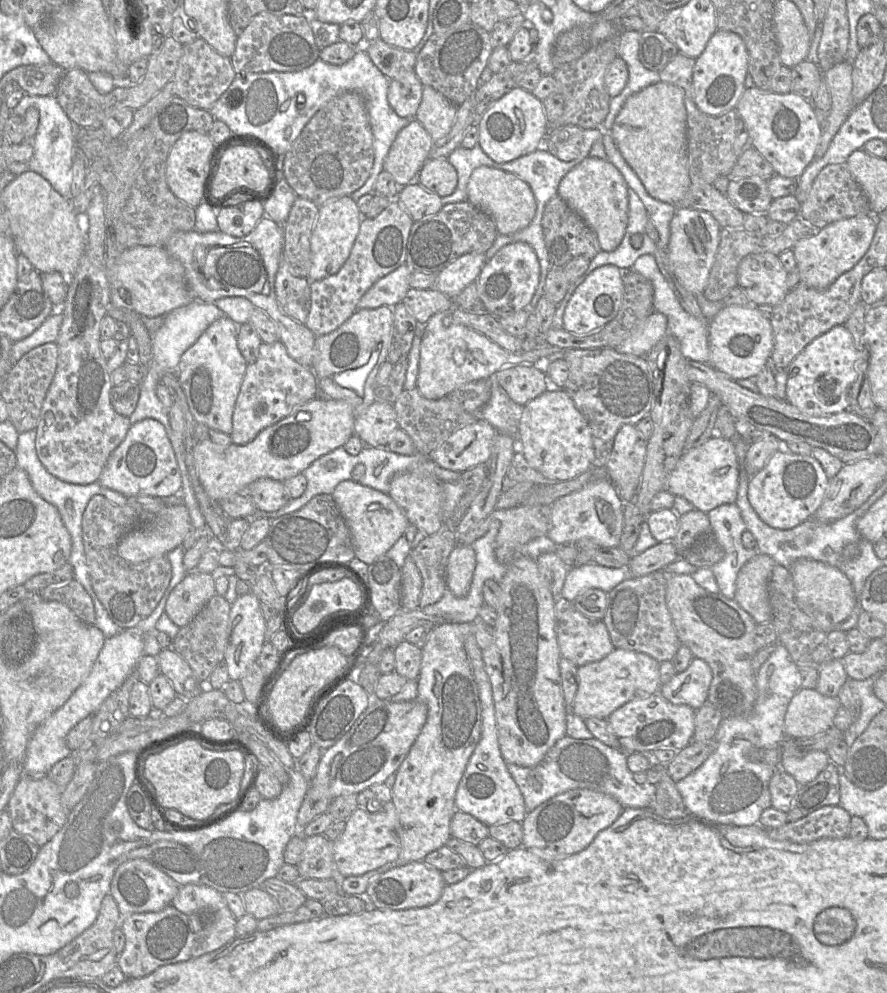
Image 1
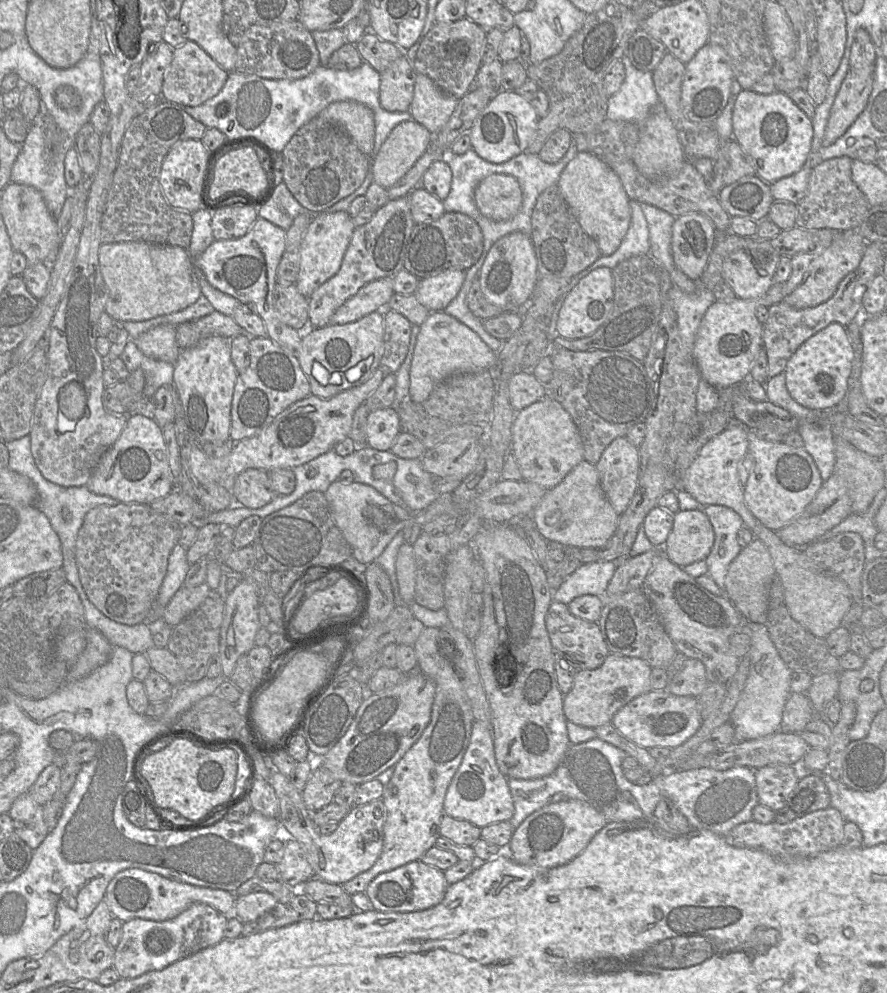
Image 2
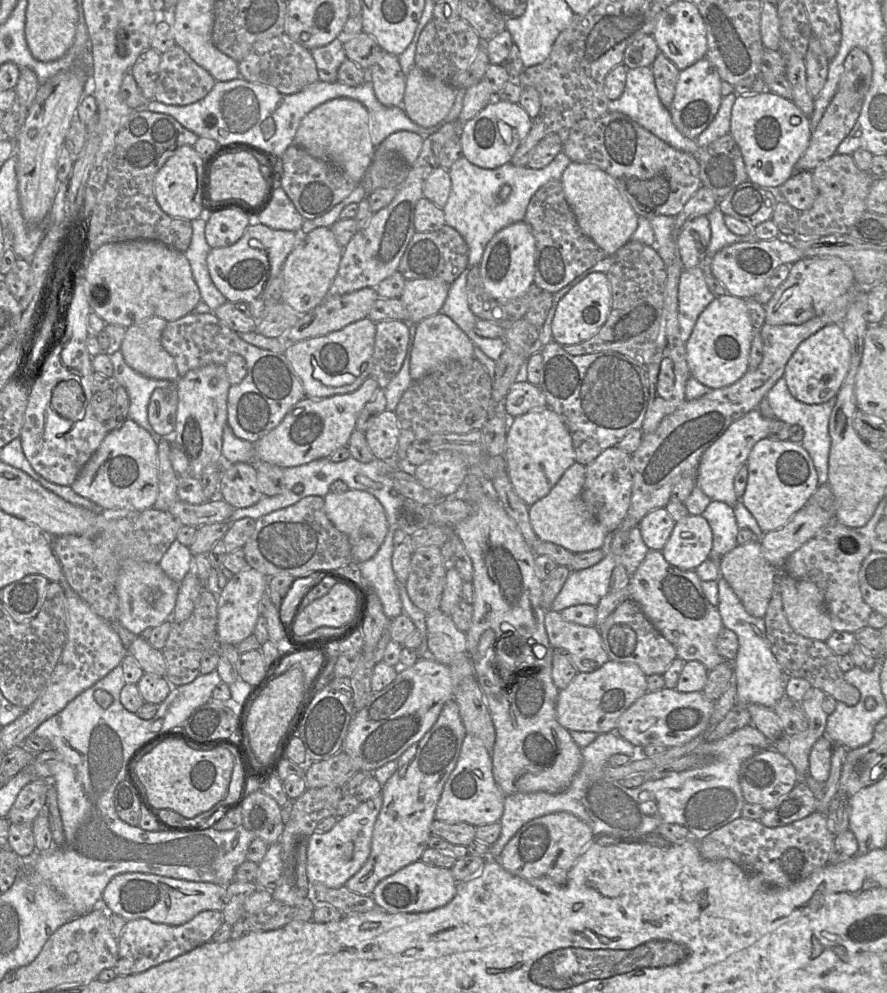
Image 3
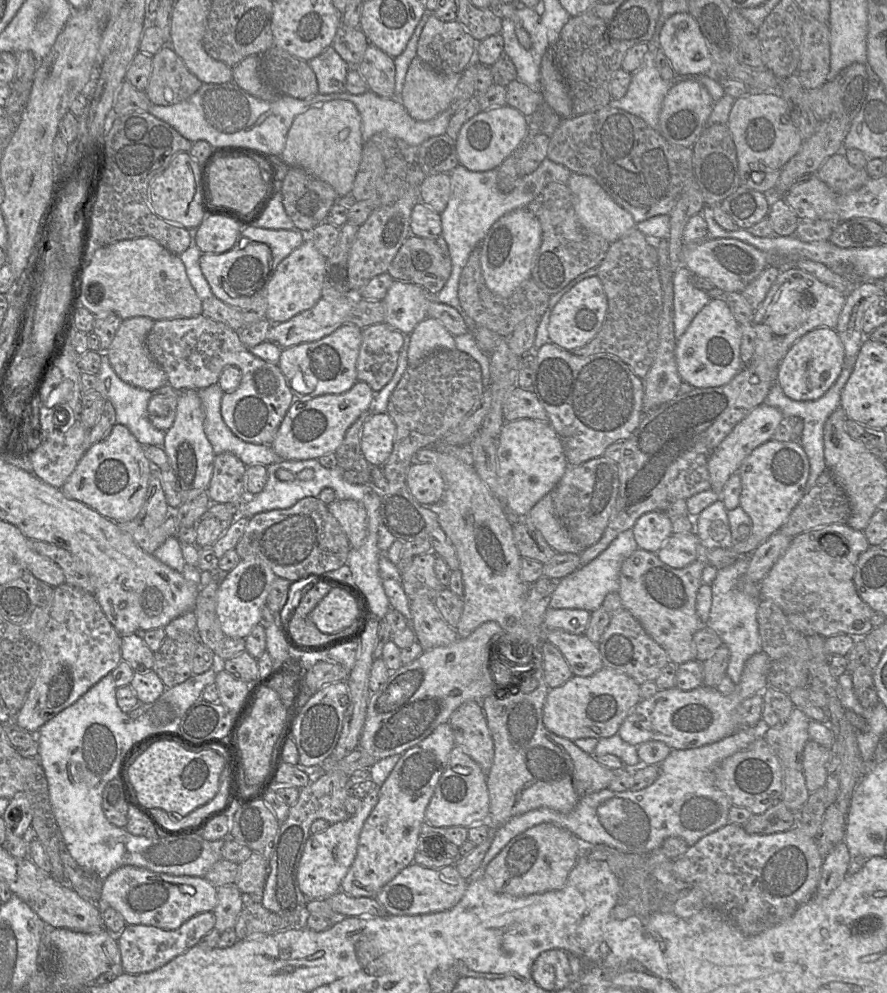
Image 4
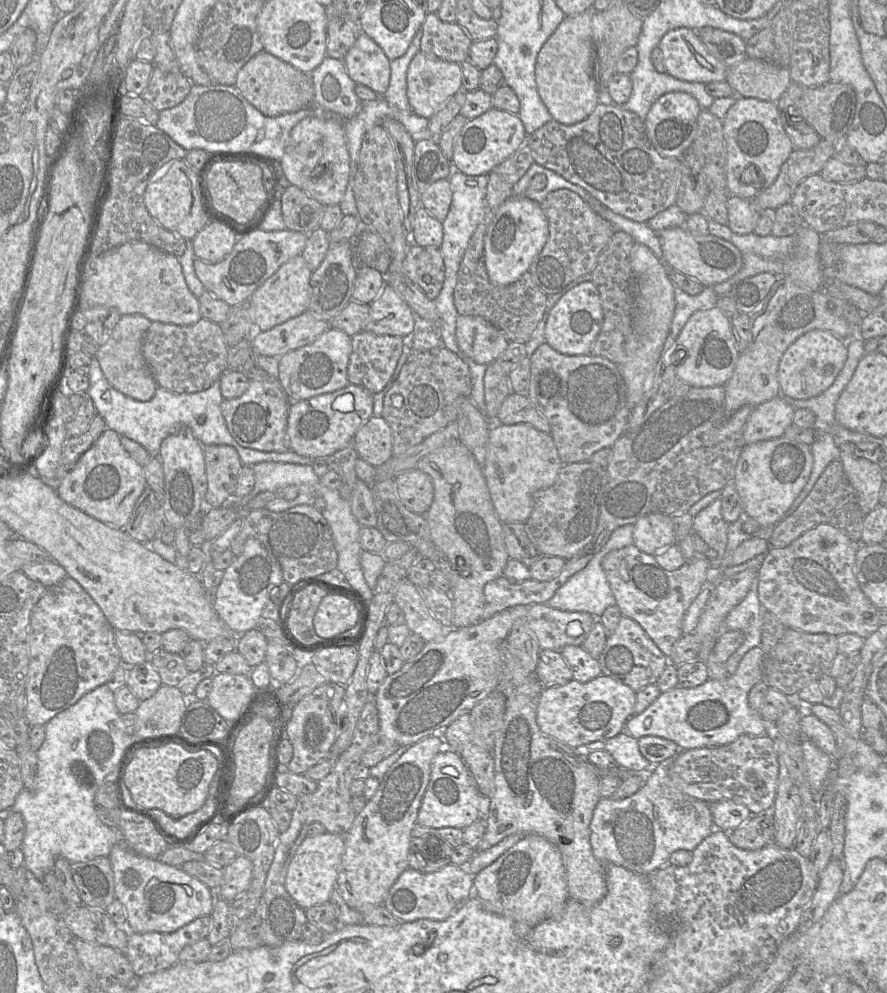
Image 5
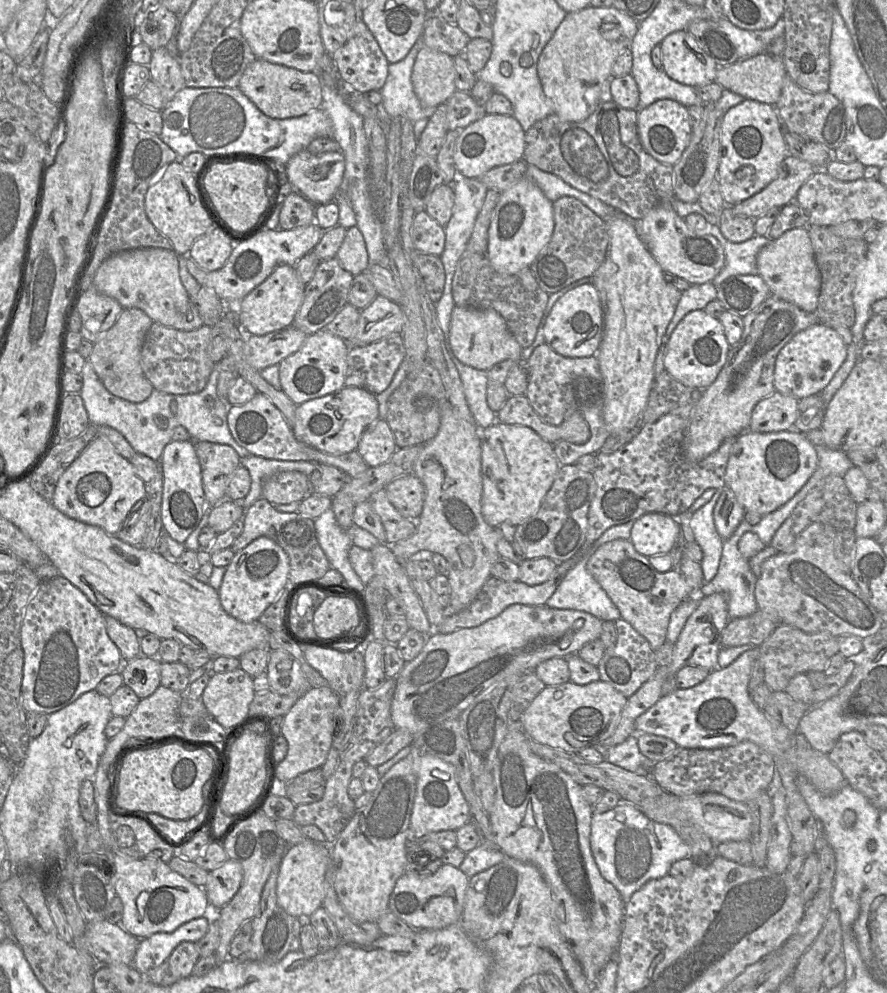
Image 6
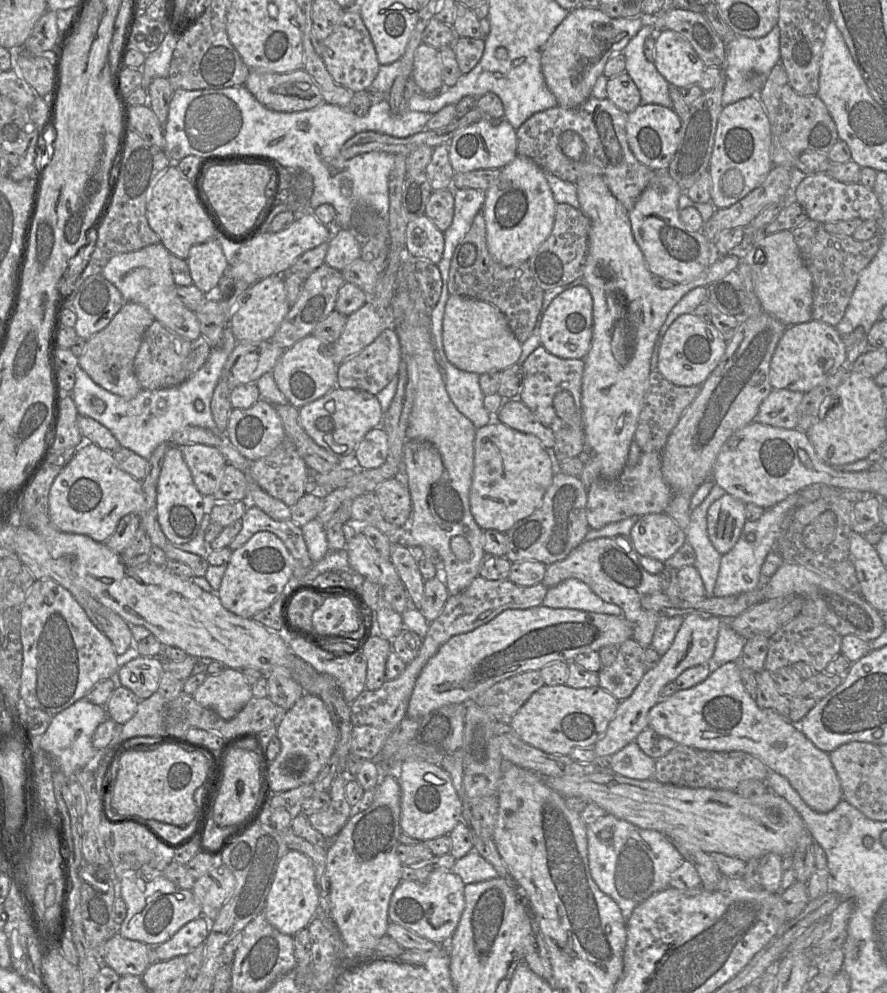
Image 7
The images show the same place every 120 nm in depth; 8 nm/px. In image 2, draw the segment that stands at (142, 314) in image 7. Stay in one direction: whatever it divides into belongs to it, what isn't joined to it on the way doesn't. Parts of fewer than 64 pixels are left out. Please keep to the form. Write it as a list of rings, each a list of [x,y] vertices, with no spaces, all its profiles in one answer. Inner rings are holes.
[[[159,325],[134,339],[147,357],[175,364],[181,349],[176,342],[176,326]]]

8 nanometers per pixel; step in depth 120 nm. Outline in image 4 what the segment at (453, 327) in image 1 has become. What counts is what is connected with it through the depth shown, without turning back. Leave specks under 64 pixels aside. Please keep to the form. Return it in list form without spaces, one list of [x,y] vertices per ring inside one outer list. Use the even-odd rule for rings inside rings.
[[[426,317],[411,333],[408,363],[419,363],[425,356],[439,349],[456,349],[454,336],[439,320]]]

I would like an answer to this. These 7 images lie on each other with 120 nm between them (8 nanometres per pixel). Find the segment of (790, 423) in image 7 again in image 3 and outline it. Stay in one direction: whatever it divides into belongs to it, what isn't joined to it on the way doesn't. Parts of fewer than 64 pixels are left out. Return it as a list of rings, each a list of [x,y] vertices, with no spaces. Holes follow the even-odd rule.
[[[754,409],[735,420],[725,432],[703,453],[697,470],[695,484],[711,500],[721,501],[733,507],[738,501],[734,490],[734,478],[742,465],[746,464],[753,446],[769,433],[772,418],[763,416]]]

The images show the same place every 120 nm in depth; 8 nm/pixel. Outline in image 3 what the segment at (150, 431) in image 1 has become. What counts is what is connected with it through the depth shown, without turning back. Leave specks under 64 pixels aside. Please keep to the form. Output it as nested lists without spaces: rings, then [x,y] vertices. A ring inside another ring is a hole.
[[[127,419],[120,428],[107,433],[71,487],[74,492],[96,503],[102,509],[144,510],[153,507],[158,496],[158,442],[135,421]]]

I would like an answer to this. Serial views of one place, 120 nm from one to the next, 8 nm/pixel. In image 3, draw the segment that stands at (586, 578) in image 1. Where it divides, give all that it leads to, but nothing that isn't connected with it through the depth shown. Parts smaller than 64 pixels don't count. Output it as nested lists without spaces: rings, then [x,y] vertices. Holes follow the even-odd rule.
[[[606,553],[597,564],[582,570],[571,571],[550,609],[562,611],[580,604],[597,606],[610,591],[610,578],[615,567],[611,553]]]

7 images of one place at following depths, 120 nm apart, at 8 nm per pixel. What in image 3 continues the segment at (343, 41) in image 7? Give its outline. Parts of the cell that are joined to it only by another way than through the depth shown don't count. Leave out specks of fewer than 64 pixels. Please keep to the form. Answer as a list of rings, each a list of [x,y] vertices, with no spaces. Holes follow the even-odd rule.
[[[384,52],[367,72],[378,101],[387,107],[402,106],[406,88],[406,76],[401,70],[398,56]]]

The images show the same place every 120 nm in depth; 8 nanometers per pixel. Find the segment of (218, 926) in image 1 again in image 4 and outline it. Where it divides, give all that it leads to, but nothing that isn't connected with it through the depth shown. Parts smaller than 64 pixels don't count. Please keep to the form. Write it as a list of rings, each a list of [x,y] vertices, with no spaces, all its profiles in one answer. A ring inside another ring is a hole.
[[[202,912],[184,922],[178,929],[166,930],[148,925],[128,925],[116,935],[125,973],[140,974],[154,971],[196,946],[215,928],[215,915]]]

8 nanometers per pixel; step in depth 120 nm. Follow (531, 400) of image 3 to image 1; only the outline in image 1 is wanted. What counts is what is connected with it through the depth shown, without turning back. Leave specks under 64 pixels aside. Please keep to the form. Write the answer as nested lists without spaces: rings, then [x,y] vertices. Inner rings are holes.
[[[533,365],[502,367],[495,373],[495,381],[512,401],[523,406],[546,391],[545,374]]]

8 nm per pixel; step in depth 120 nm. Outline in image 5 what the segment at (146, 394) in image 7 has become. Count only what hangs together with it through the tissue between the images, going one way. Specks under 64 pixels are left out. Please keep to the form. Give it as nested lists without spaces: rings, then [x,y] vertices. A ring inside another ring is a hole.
[[[92,357],[88,377],[90,385],[87,393],[93,400],[97,414],[105,420],[107,428],[138,442],[152,457],[159,456],[161,444],[169,435],[170,426],[180,422],[191,428],[194,437],[203,446],[230,445],[234,447],[245,466],[272,461],[301,465],[313,464],[314,459],[297,454],[292,450],[267,452],[241,446],[230,434],[222,414],[221,403],[224,397],[221,393],[219,380],[216,380],[208,389],[194,393],[173,393],[165,388],[158,387],[152,399],[138,401],[118,391],[108,382],[95,357]]]

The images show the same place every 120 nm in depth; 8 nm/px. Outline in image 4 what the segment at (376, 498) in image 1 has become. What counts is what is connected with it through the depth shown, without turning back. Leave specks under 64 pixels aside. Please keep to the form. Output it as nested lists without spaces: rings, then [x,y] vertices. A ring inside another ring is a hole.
[[[351,499],[335,500],[327,508],[345,532],[351,548],[361,547],[368,527],[368,515],[363,504]]]

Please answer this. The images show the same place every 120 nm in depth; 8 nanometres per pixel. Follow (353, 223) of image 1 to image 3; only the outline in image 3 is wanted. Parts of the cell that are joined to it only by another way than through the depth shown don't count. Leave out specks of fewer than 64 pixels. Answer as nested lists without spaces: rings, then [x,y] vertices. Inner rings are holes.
[[[317,227],[307,234],[299,234],[296,246],[287,256],[280,271],[284,279],[281,301],[298,314],[305,314],[318,306],[328,295],[343,249],[329,227]]]

